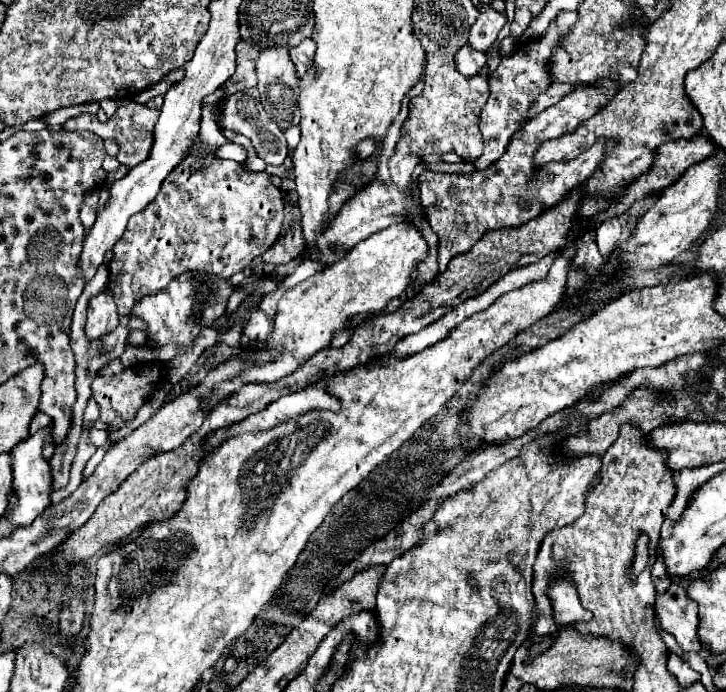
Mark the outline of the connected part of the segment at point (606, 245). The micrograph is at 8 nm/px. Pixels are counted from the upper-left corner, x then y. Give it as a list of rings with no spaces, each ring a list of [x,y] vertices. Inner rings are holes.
[[[610,218],[606,222],[600,224],[600,228],[596,230],[596,244],[600,248],[600,254],[604,254],[604,258],[616,248],[616,244],[620,242],[620,222],[616,218]]]

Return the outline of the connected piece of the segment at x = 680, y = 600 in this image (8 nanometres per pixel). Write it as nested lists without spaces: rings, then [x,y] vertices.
[[[676,582],[664,594],[656,598],[656,614],[660,626],[672,634],[684,652],[700,652],[702,644],[698,638],[698,610],[686,594],[676,594]]]

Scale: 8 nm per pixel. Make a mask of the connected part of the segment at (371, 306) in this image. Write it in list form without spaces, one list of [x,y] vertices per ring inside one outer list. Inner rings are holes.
[[[412,222],[392,224],[390,228],[368,236],[364,242],[358,242],[352,250],[348,250],[348,254],[344,254],[340,262],[336,262],[336,266],[328,266],[288,290],[278,302],[274,332],[262,346],[250,346],[250,350],[284,348],[284,354],[274,364],[248,366],[232,382],[214,386],[214,396],[206,400],[204,406],[212,408],[216,402],[220,402],[220,398],[230,394],[244,382],[276,382],[278,378],[292,374],[296,366],[300,366],[300,362],[306,362],[308,358],[312,358],[312,354],[324,350],[330,344],[334,330],[344,328],[348,316],[382,310],[392,298],[406,292],[412,278],[410,274],[418,268],[420,262],[428,258],[428,252],[430,248],[422,232]]]

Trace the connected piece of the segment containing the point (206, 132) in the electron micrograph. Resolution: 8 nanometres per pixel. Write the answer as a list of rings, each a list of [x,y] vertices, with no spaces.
[[[216,104],[204,105],[200,119],[199,136],[203,142],[202,150],[211,152],[216,150],[228,140],[222,135],[222,131],[217,126],[216,121],[219,115],[219,106]]]

